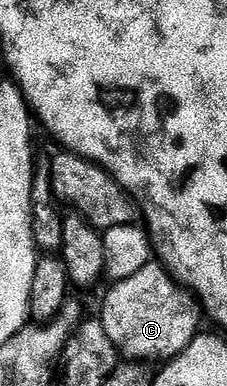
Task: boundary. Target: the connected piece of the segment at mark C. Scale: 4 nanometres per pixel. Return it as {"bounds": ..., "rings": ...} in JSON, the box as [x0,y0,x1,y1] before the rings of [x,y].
{"bounds":[99,263,198,363],"rings":[[[150,263],[130,278],[112,282],[108,287],[99,318],[122,358],[142,363],[164,362],[182,353],[198,336],[198,310],[185,305],[182,290],[164,265]]]}

